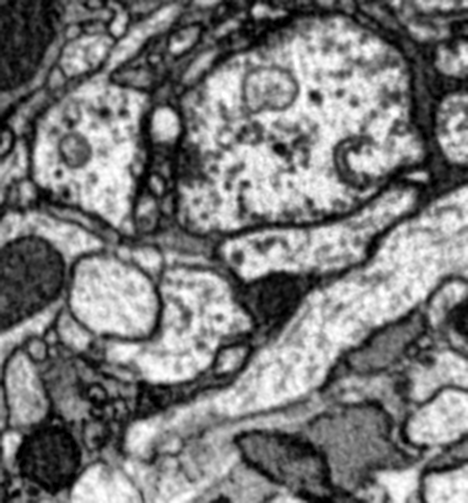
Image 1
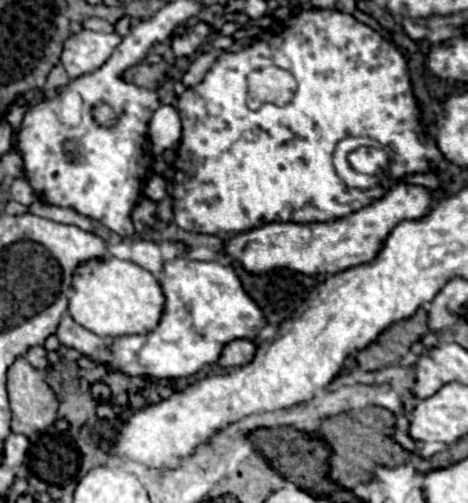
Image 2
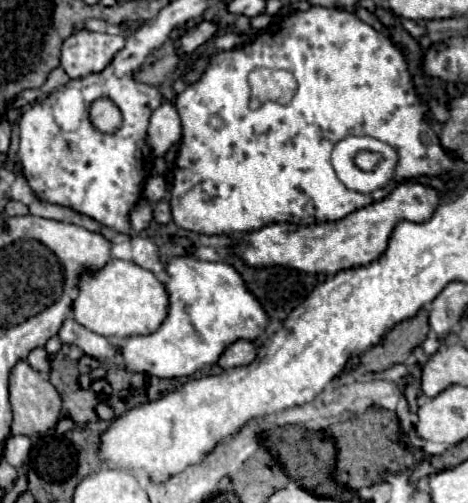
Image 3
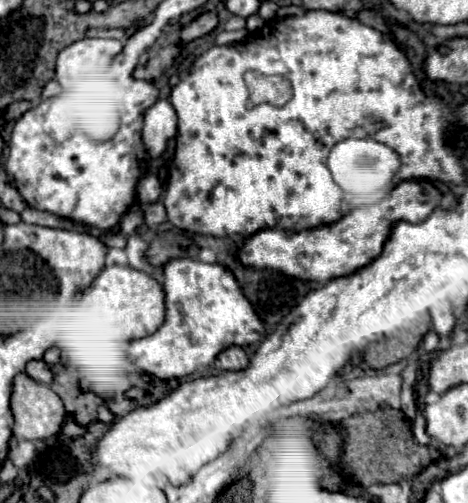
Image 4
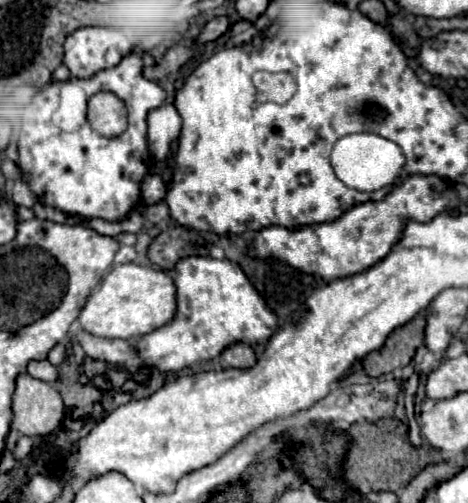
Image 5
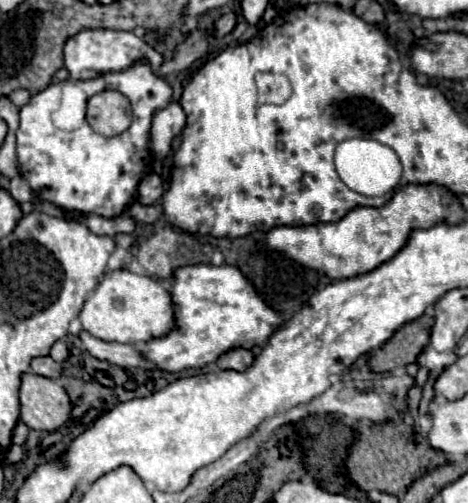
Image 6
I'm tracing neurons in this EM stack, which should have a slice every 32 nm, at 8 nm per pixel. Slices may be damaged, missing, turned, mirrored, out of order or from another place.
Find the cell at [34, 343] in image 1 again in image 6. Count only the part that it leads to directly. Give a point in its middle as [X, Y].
[45, 367]

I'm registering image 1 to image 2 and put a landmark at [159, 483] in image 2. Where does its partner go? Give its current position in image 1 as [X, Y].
[150, 487]

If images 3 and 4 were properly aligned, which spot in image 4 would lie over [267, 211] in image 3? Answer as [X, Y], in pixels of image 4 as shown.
[262, 214]

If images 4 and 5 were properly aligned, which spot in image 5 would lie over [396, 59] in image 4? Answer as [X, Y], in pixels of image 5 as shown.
[393, 52]

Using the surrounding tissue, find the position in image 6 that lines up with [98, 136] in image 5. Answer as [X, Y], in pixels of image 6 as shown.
[98, 134]

